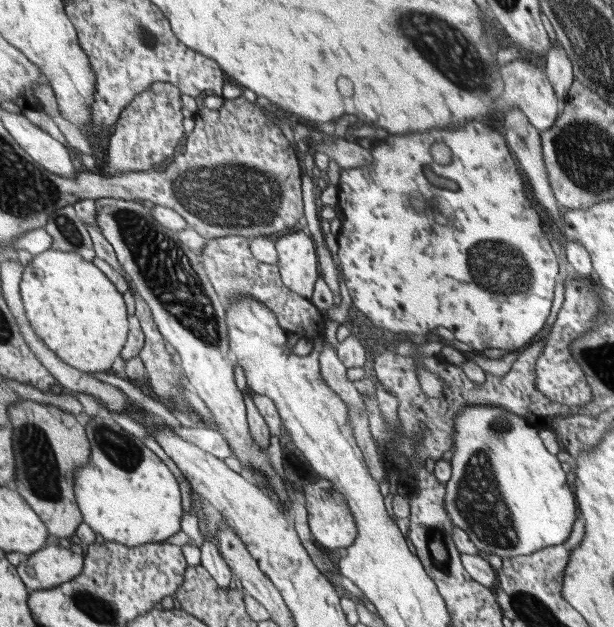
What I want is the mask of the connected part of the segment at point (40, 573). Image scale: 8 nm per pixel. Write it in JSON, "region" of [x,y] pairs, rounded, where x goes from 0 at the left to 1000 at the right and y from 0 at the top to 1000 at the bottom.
{"region":[[[81,866],[70,876],[64,876],[59,882],[39,888],[39,893],[28,901],[28,906],[39,933],[55,944],[96,938],[99,931],[109,931],[122,925],[125,919],[130,919],[130,912],[135,911],[138,893],[140,887],[137,887],[137,876],[132,869],[117,868],[109,876]]]}

